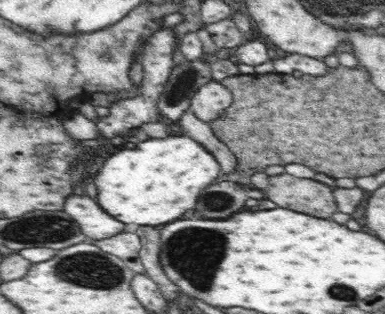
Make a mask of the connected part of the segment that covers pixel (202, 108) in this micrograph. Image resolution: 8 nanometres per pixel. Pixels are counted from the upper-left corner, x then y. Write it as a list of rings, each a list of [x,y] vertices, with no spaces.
[[[204,80],[203,87],[192,97],[189,111],[202,121],[209,123],[220,118],[233,105],[232,92],[220,82]]]

